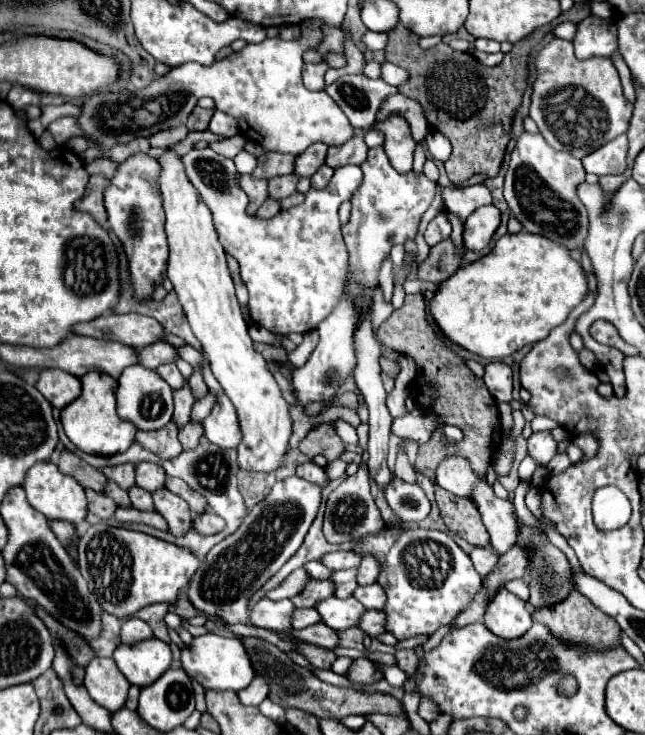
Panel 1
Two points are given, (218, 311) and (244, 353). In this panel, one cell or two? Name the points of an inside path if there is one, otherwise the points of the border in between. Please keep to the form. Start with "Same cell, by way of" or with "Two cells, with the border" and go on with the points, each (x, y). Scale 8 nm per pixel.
Same cell, by way of (224, 334)

